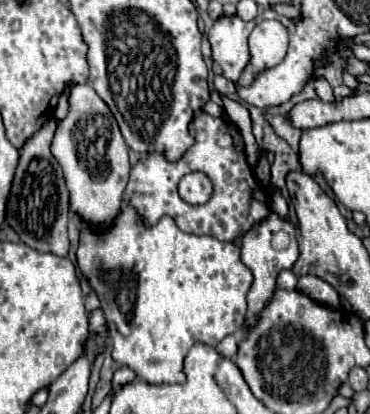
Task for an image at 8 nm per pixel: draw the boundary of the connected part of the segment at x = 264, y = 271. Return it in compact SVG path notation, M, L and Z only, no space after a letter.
M270 212L270 216L254 226L248 234L242 238L242 262L252 270L254 282L248 292L248 312L246 318L254 322L254 318L260 314L260 310L270 302L272 292L276 288L276 276L280 270L290 270L292 264L298 260L298 242L296 242L296 230L290 222L282 220L276 212Z

